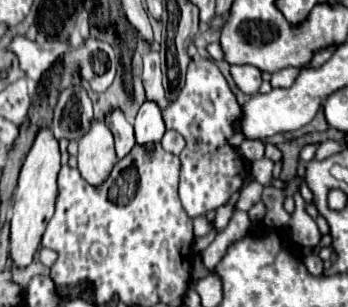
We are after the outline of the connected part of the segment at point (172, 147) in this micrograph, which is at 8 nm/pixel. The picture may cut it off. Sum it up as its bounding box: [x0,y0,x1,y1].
[162,130,184,154]

